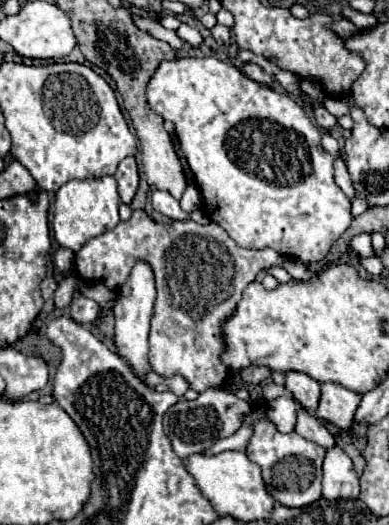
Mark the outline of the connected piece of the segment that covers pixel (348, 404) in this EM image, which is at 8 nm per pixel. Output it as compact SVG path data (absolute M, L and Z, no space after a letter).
M339 383L321 385L321 401L315 411L317 417L337 425L341 431L349 431L355 421L355 411L361 403L361 397Z

